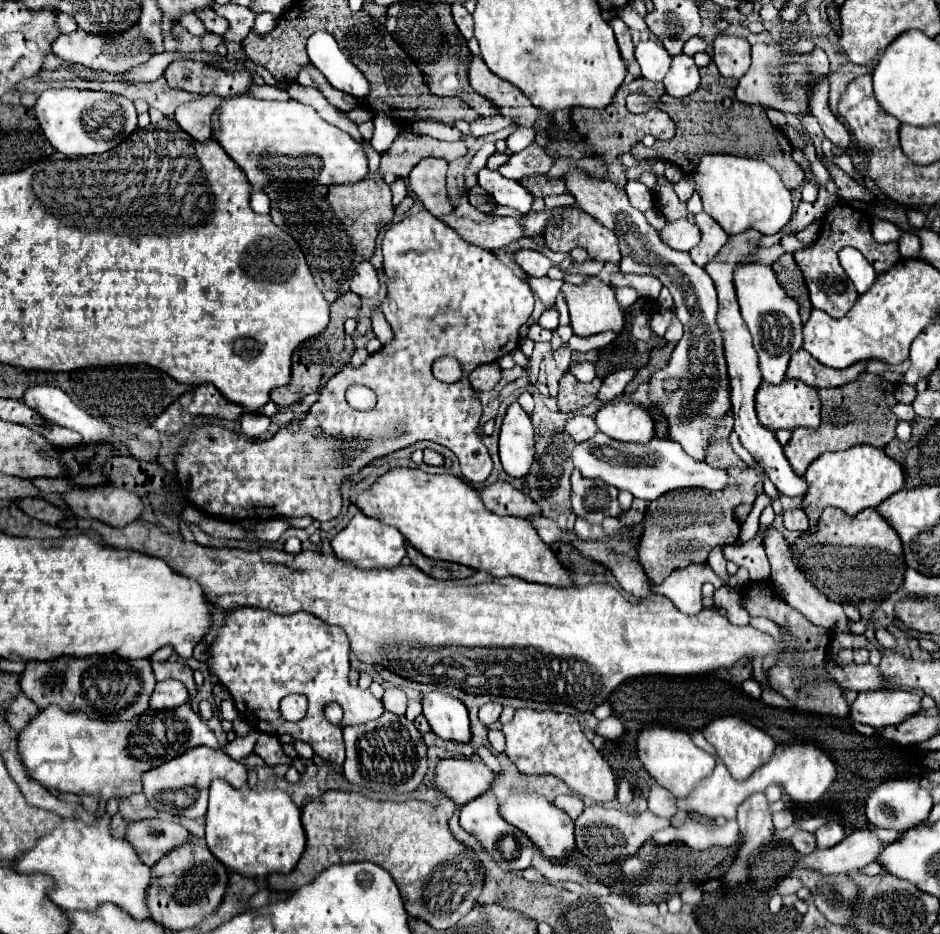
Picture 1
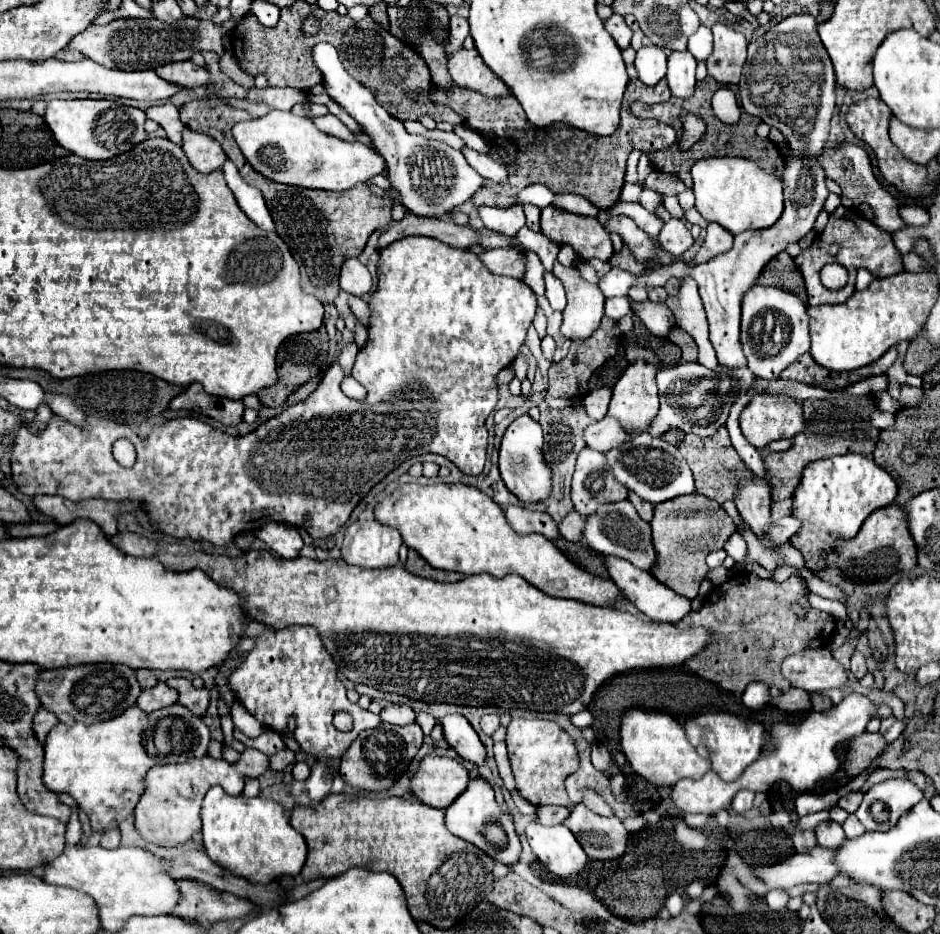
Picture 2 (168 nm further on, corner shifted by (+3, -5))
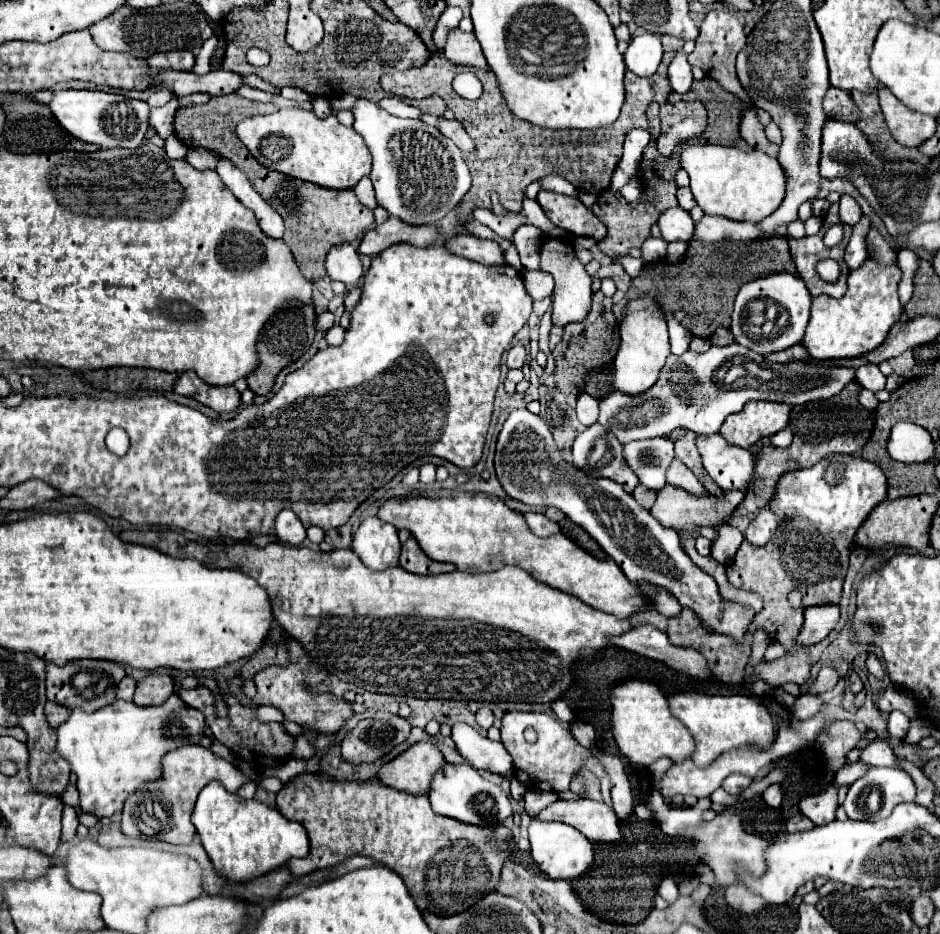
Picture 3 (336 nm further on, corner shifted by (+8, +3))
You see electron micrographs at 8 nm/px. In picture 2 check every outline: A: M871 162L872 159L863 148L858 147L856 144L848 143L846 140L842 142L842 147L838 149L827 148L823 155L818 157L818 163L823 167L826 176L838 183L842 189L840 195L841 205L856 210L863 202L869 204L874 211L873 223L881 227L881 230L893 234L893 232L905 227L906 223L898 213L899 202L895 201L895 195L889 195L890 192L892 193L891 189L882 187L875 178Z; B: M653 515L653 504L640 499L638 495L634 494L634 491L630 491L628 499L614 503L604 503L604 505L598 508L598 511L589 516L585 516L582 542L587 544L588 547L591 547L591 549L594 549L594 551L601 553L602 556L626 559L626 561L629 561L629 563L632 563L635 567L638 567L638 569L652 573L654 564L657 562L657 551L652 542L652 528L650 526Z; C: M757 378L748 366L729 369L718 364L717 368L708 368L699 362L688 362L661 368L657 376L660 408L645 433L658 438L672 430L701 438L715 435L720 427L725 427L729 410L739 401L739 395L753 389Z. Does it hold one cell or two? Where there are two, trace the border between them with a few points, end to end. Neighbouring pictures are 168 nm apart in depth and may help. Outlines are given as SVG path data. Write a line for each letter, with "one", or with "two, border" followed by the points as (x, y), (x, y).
A: one
B: two, border (627, 500), (632, 504), (636, 512), (649, 522)
C: one

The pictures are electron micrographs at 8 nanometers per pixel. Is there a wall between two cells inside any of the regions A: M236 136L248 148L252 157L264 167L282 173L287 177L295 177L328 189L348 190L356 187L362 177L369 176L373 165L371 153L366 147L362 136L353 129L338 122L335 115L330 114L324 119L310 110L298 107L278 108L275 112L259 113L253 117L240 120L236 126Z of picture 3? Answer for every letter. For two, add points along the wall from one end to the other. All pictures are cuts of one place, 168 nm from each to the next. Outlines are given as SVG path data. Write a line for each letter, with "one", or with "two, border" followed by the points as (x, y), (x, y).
A: one

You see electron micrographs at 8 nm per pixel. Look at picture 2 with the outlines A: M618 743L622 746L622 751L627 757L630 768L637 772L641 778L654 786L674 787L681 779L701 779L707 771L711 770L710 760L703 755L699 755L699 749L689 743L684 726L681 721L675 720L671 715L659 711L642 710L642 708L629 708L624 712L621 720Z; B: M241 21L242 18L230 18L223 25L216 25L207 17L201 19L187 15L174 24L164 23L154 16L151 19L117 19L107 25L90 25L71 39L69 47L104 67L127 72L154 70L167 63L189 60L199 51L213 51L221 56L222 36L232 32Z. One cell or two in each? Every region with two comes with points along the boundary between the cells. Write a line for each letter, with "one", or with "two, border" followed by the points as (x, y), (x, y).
A: one
B: one

